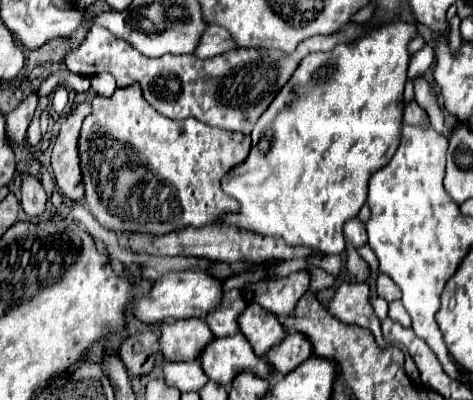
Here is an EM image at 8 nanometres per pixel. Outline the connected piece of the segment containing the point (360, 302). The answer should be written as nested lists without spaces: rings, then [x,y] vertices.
[[[343,283],[333,295],[329,311],[347,325],[359,325],[369,329],[381,349],[389,345],[379,331],[381,321],[377,319],[377,315],[369,305],[369,287],[365,283],[355,283],[355,285]]]

